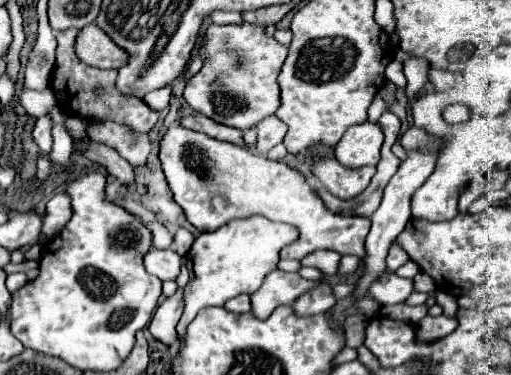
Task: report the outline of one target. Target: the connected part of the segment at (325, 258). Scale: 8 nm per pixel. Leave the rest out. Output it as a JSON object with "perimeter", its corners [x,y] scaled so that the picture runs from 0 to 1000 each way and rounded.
{"perimeter":[[[620,667],[605,683],[597,683],[589,693],[593,709],[616,709],[624,720],[632,720],[640,736],[652,736],[659,725],[659,709],[663,709],[663,677],[659,672],[644,672],[644,667]]]}

